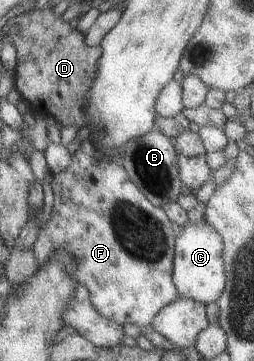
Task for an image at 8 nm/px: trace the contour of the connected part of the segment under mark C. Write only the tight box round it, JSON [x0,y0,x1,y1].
[173,218,228,304]

